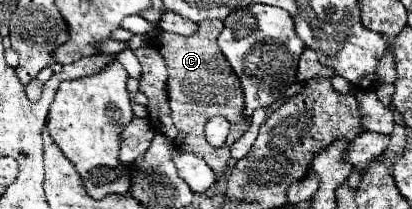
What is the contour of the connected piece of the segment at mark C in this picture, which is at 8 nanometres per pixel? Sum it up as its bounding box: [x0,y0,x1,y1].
[157,20,251,174]

